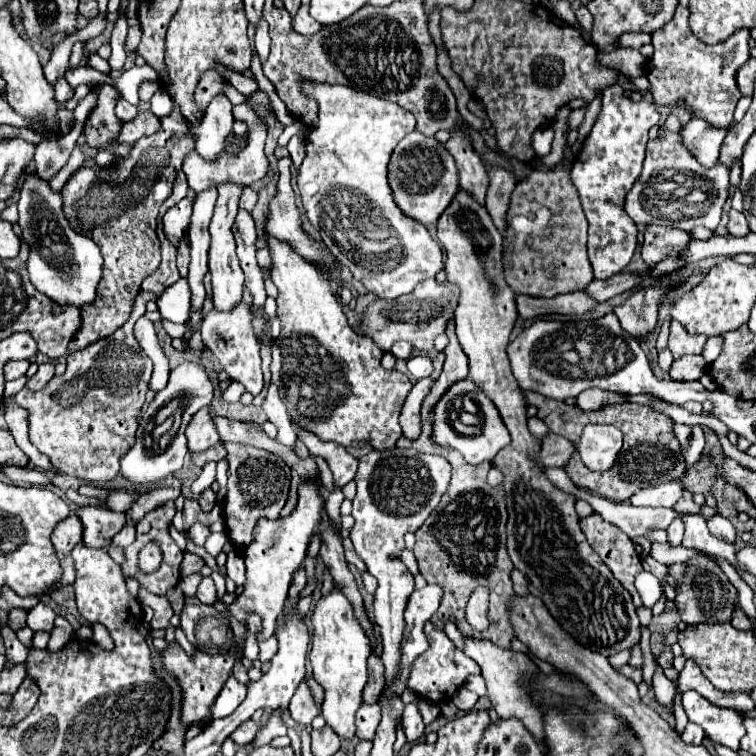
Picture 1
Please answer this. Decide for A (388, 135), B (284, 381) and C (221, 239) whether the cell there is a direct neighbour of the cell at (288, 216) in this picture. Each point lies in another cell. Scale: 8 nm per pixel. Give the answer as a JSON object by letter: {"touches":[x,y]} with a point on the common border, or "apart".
{"A":{"touches":[330,250]},"B":{"touches":[302,258]},"C":"apart"}

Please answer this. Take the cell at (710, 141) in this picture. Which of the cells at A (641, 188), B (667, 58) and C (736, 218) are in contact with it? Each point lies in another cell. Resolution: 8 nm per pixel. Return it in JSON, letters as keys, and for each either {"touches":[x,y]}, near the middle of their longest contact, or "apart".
{"A":{"touches":[693,156]},"B":{"touches":[708,123]},"C":"apart"}

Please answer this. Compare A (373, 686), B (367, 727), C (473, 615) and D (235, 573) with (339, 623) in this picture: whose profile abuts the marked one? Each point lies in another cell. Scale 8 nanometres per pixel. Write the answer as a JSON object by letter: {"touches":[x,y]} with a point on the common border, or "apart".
{"A":{"touches":[367,676]},"B":{"touches":[354,718]},"C":"apart","D":"apart"}

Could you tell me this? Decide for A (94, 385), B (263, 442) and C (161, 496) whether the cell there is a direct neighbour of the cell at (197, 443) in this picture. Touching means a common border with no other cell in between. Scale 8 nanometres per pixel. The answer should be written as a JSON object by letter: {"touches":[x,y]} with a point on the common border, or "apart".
{"A":"apart","B":{"touches":[216,428]},"C":"apart"}

